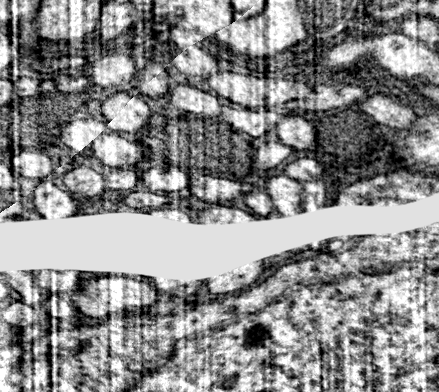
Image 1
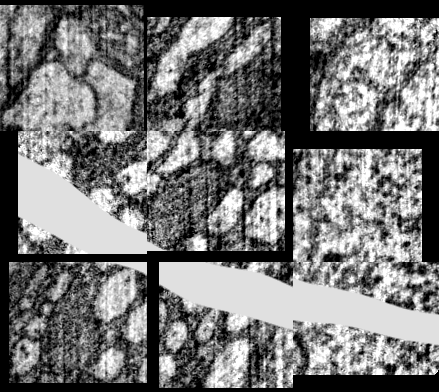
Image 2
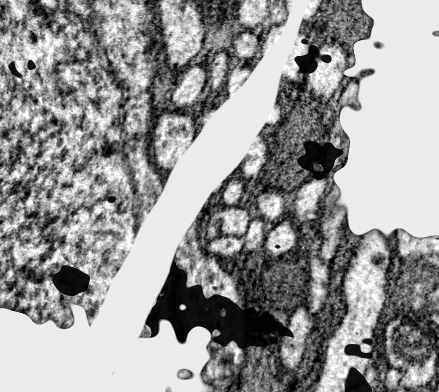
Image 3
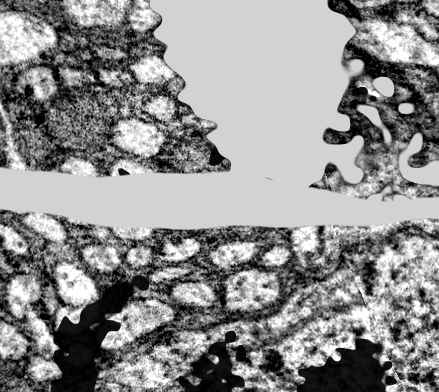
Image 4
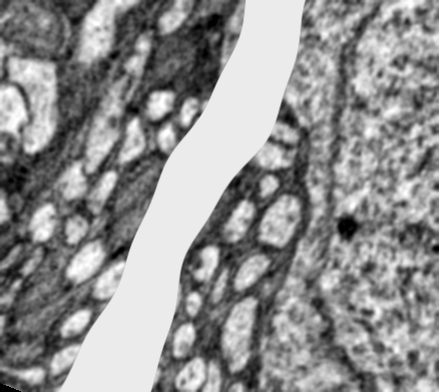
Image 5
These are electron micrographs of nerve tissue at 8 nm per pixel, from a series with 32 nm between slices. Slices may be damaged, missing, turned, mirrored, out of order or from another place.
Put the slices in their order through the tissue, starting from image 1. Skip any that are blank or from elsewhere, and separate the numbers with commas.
1, 2, 5, 4, 3

